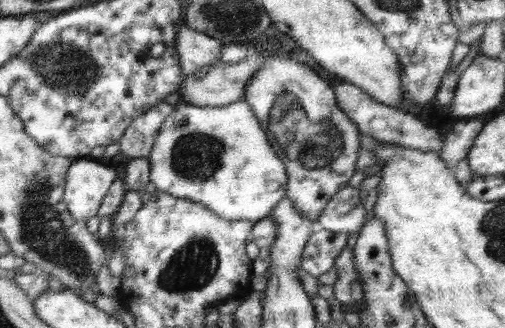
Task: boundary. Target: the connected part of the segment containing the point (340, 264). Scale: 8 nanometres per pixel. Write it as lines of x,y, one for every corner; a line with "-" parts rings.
347,247
343,249
335,259
335,267
338,271
338,279
332,285
335,299
347,311
361,311
363,308
363,287
357,281
355,263
353,263
353,249

